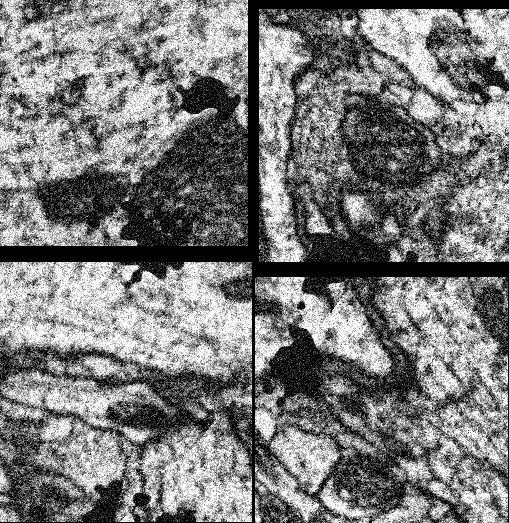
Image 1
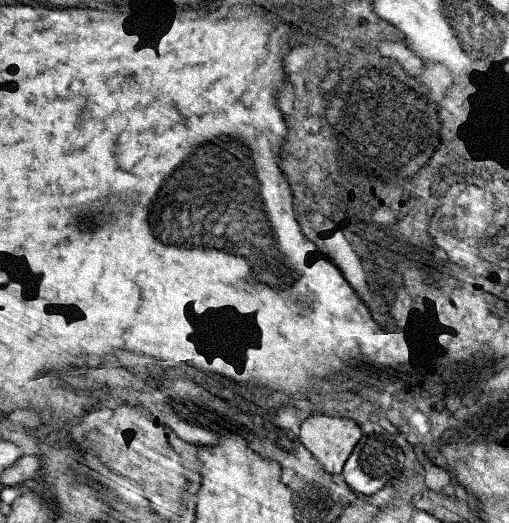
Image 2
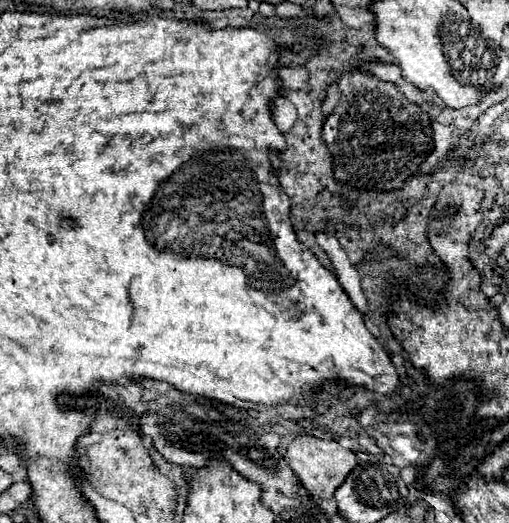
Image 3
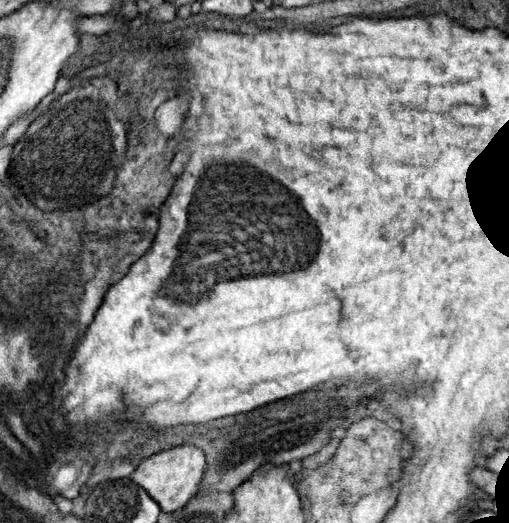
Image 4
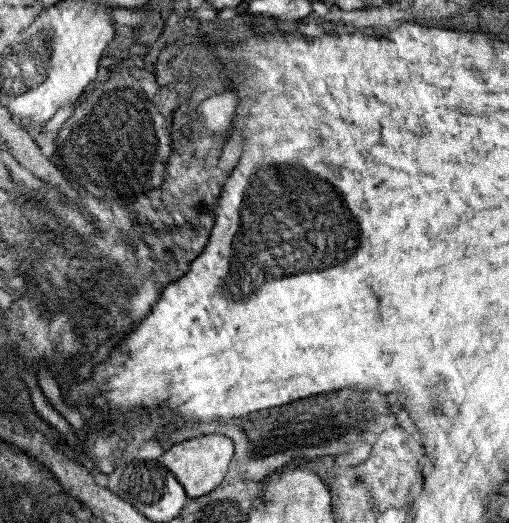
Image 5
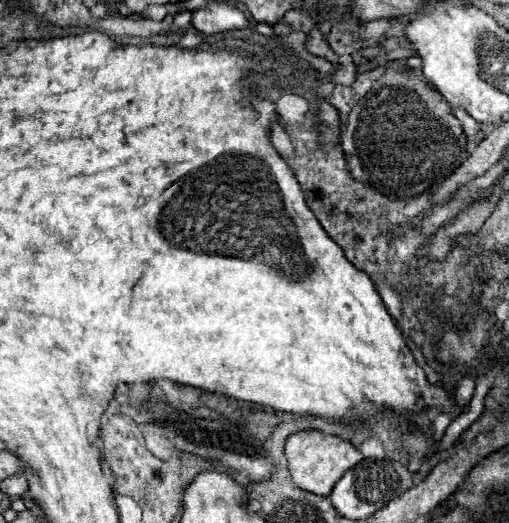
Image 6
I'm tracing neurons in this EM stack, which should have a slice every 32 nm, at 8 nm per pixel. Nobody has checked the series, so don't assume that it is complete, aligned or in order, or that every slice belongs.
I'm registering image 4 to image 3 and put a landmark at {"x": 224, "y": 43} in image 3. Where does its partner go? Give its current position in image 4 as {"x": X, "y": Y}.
{"x": 226, "y": 46}

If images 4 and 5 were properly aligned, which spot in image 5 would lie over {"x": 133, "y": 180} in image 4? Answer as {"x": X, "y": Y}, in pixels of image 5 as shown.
{"x": 181, "y": 174}

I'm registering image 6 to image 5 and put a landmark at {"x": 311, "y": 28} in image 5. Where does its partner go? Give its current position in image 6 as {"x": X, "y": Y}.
{"x": 191, "y": 38}

